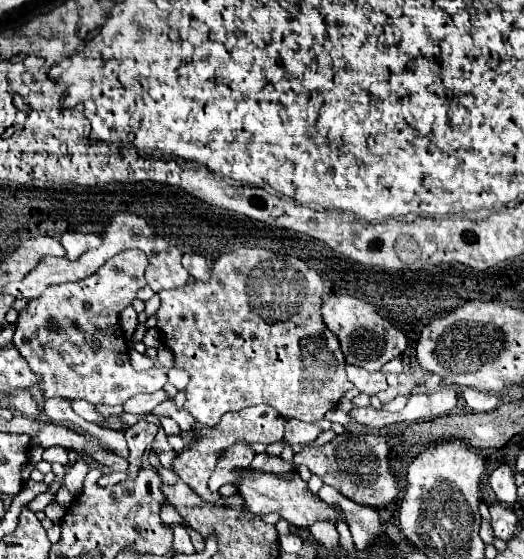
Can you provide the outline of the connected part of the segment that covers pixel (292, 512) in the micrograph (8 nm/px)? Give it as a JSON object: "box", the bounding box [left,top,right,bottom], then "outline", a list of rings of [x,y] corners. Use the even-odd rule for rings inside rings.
{"box":[237,472,345,528],"outline":[[[241,472],[241,482],[237,484],[239,494],[245,500],[245,510],[253,512],[253,514],[269,514],[269,512],[277,512],[281,518],[285,518],[289,524],[297,526],[297,528],[309,528],[311,524],[319,522],[319,520],[327,520],[337,524],[339,520],[345,520],[343,512],[335,510],[333,506],[325,504],[321,498],[317,498],[315,494],[309,492],[307,484],[299,478],[299,474],[295,474],[295,478],[291,482],[281,480],[275,474],[263,474],[263,472]]]}

